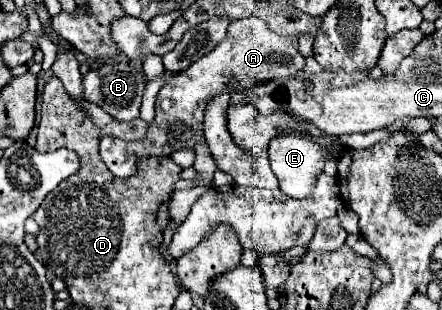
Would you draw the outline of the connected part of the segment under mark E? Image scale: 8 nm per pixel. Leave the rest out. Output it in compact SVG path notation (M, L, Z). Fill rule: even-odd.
M276 136L276 140L272 140L270 148L268 148L268 156L270 156L270 164L272 170L280 182L280 190L296 200L308 198L316 186L316 178L320 176L326 160L330 160L332 156L328 156L328 148L318 144L318 142L310 142L306 138L298 138L298 136Z

